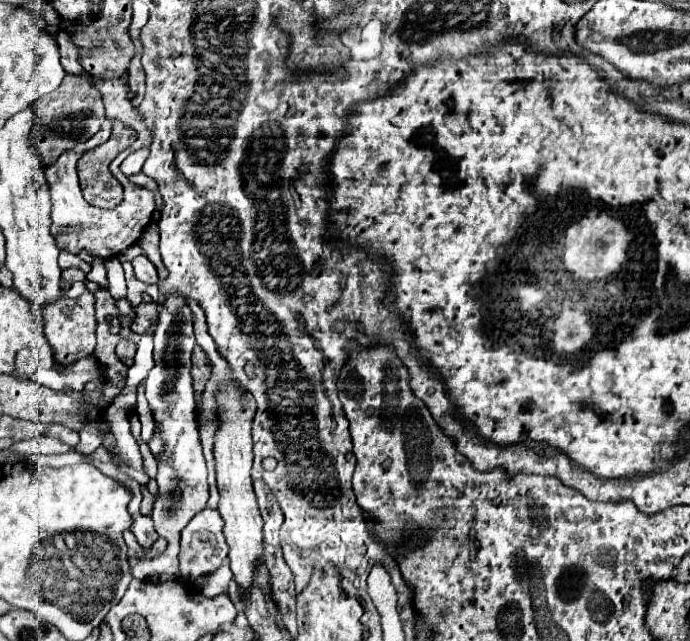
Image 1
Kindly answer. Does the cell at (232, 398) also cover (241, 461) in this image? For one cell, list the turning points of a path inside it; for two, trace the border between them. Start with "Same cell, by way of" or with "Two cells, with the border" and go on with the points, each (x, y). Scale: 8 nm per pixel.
Same cell, by way of (239, 462)

